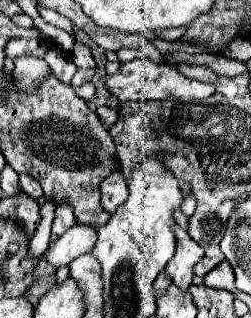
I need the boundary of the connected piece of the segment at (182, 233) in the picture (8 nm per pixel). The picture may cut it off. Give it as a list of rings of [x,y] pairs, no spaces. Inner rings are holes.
[[[176,226],[176,256],[166,264],[166,274],[172,278],[172,284],[176,284],[182,292],[188,292],[194,278],[194,264],[200,262],[204,256],[204,250],[188,236],[186,230]]]

